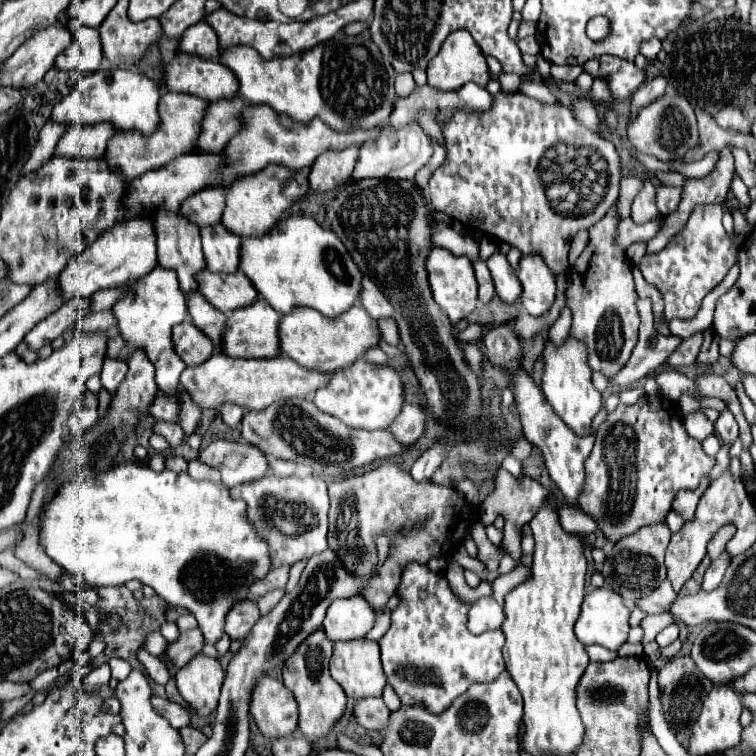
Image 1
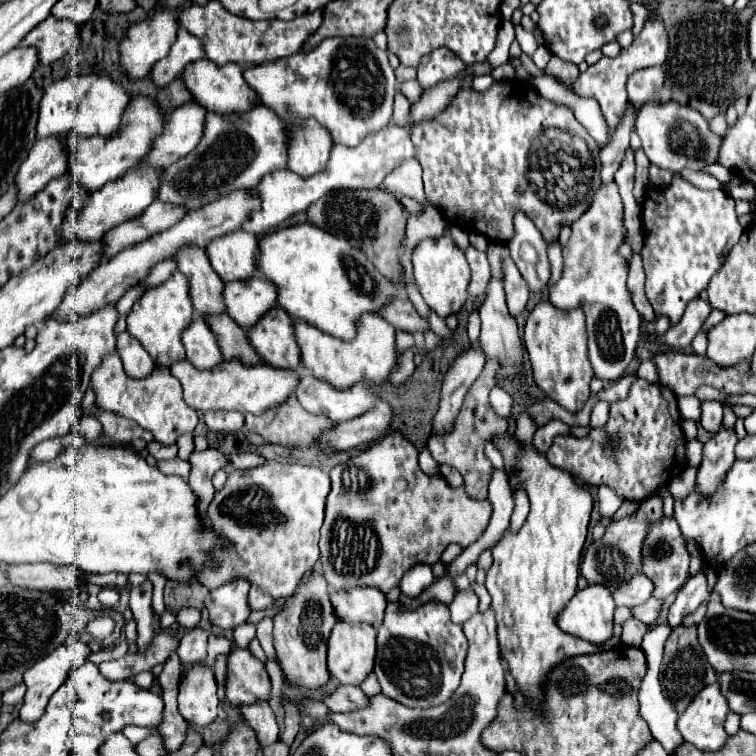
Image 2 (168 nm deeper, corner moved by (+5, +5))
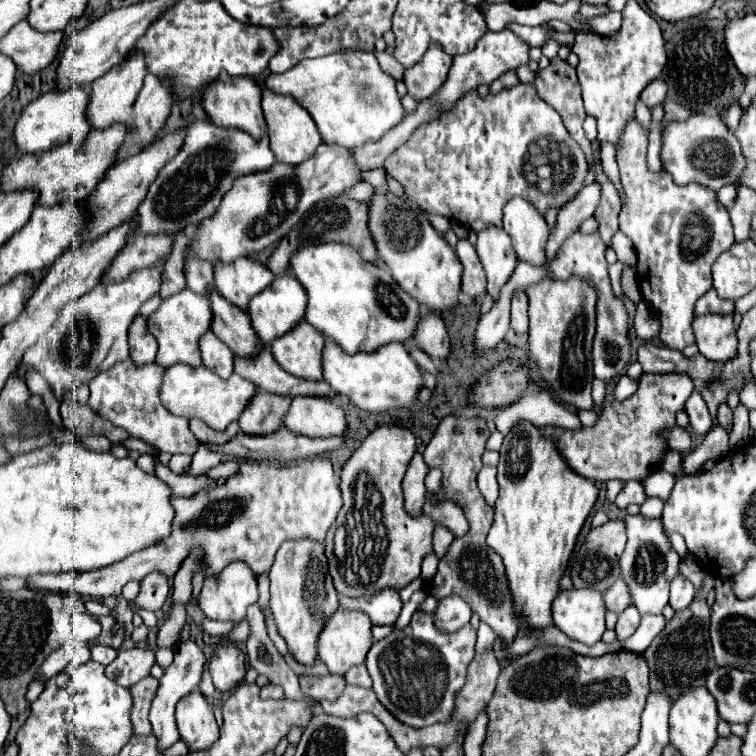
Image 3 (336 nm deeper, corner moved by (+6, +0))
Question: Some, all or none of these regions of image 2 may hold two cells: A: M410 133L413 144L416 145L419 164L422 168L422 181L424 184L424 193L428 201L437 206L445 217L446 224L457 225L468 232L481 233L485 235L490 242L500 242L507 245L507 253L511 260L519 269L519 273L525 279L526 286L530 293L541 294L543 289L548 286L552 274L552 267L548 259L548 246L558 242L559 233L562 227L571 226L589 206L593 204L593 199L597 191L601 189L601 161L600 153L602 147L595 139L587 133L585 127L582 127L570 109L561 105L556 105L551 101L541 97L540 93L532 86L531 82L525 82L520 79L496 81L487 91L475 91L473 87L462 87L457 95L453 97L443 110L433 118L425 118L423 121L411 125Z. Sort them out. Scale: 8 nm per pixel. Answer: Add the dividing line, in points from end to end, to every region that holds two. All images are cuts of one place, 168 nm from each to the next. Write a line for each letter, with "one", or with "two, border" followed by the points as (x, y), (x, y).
A: two, border (507, 244), (514, 234), (513, 217), (519, 211), (522, 211), (548, 245)

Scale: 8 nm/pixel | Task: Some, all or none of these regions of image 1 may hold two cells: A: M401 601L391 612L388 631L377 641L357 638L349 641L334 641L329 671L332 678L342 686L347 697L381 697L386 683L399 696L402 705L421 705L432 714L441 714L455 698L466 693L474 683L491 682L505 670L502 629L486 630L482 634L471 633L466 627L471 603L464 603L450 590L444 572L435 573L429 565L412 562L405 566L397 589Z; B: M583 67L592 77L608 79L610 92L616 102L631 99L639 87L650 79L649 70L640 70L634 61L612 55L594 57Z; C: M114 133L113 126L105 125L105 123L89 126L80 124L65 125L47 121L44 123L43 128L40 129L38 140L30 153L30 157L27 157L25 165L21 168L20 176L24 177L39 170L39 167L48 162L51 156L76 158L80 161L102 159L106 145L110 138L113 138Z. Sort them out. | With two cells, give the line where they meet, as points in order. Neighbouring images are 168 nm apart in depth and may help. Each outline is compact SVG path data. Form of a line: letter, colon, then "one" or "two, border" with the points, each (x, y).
A: two, border (377, 641), (380, 650), (380, 662), (387, 682)
B: one
C: two, border (67, 125), (55, 143), (52, 155)

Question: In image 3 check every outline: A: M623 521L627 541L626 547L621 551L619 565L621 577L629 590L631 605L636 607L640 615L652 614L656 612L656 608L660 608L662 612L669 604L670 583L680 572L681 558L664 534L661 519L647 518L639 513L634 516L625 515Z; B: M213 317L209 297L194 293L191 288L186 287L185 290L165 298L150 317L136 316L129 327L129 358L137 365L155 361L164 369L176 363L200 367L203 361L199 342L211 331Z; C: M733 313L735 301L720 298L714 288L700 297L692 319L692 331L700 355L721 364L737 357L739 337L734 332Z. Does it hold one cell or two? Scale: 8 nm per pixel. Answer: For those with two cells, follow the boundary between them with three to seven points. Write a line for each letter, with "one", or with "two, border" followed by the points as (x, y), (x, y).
A: one
B: two, border (147, 318), (147, 327), (157, 344), (155, 360)
C: two, border (731, 315), (701, 313), (695, 316)

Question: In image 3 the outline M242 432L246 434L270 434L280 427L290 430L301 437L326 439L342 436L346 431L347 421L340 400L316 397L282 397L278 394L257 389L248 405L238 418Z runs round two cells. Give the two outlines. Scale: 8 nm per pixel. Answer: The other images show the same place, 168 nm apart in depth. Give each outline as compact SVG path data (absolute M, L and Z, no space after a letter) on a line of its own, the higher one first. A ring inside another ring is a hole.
M257 389L238 418L242 432L246 434L270 434L281 427L281 419L291 404L291 397Z
M316 397L291 398L281 427L301 437L326 439L342 436L347 421L340 400Z

